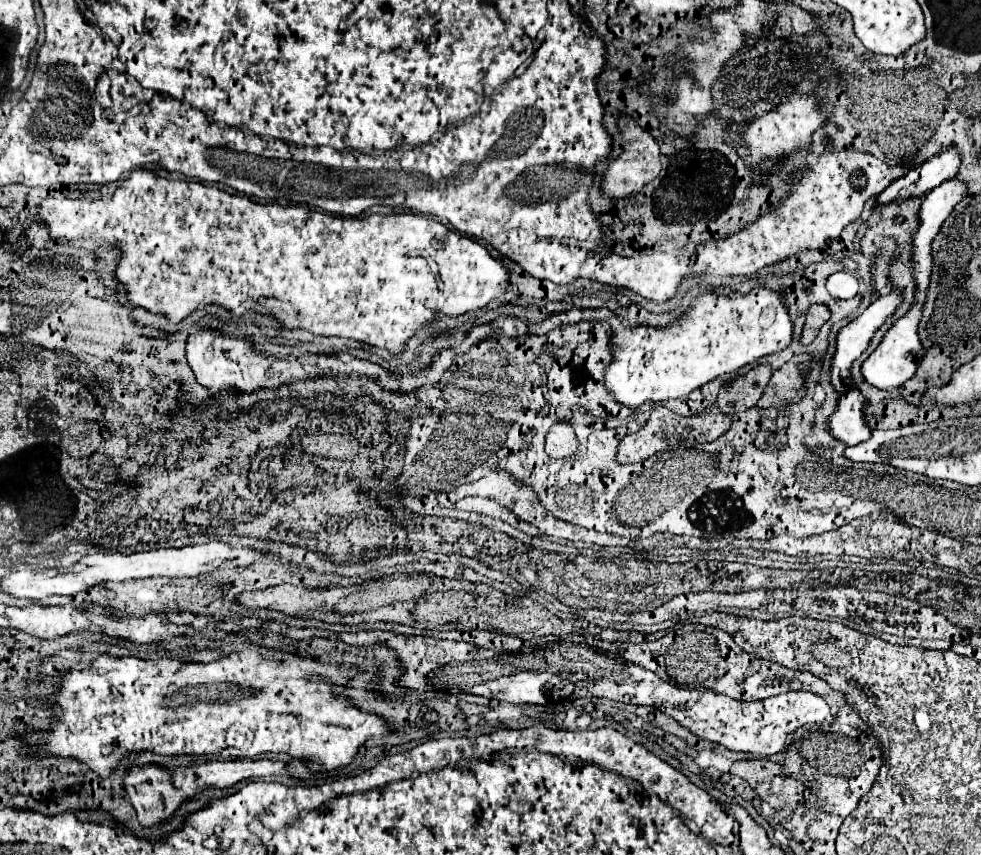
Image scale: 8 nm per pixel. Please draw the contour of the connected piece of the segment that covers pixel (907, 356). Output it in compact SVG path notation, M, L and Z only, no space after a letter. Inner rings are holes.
M913 306L905 318L901 318L899 322L893 324L893 328L885 334L883 342L879 344L879 348L865 360L865 364L861 366L861 372L865 376L865 380L869 384L873 384L875 388L881 390L895 390L901 384L905 384L905 380L911 380L917 372L917 360L921 360L921 356L925 356L925 346L921 344L921 338L917 334L919 328L919 320L921 320L921 306Z

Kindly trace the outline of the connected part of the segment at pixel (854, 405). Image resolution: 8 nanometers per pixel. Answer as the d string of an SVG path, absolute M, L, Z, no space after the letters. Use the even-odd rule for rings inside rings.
M845 396L839 400L837 412L829 420L829 430L835 438L845 442L847 446L855 446L867 442L871 438L871 426L867 424L867 410L869 402L865 396Z

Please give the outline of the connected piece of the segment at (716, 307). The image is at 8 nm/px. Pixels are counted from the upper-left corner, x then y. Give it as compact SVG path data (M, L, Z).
M755 286L747 294L731 292L717 294L705 292L691 300L683 314L669 328L637 328L629 336L613 336L613 346L619 348L615 360L611 362L605 384L613 398L625 406L641 406L647 402L661 402L671 398L687 396L689 392L717 380L723 374L731 374L747 364L759 362L761 358L785 350L793 342L793 322L785 304L785 290L773 290L767 286Z

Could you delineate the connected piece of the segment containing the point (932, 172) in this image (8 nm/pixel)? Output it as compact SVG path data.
M945 148L939 156L933 156L925 160L925 164L919 164L917 168L909 170L905 178L895 180L891 186L887 186L877 202L885 204L895 198L911 198L911 196L921 196L937 188L941 182L955 178L961 168L961 152L955 148Z

